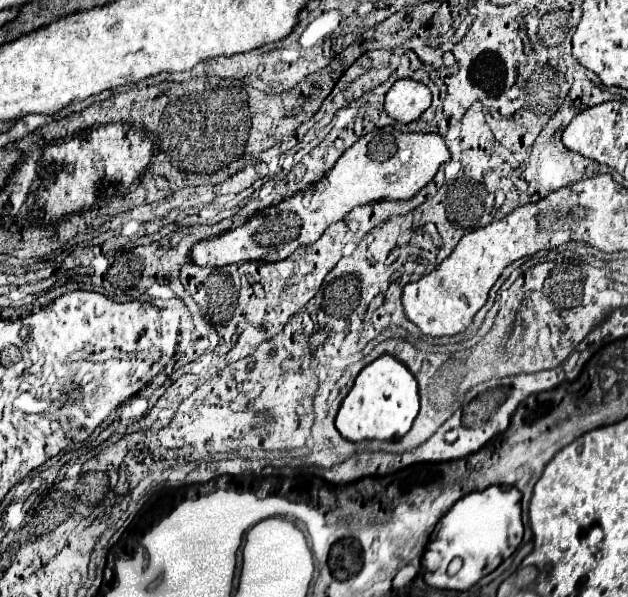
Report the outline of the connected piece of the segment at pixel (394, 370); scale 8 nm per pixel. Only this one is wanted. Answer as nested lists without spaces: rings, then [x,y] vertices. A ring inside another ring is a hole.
[[[380,356],[356,376],[352,390],[338,410],[336,430],[340,436],[356,444],[364,440],[398,440],[410,430],[418,408],[420,402],[416,378],[396,358]]]

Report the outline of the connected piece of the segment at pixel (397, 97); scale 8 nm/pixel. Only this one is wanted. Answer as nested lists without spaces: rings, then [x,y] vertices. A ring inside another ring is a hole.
[[[404,78],[392,84],[392,88],[386,94],[384,108],[388,116],[392,116],[396,122],[408,124],[416,120],[430,106],[430,100],[432,94],[426,84]]]

